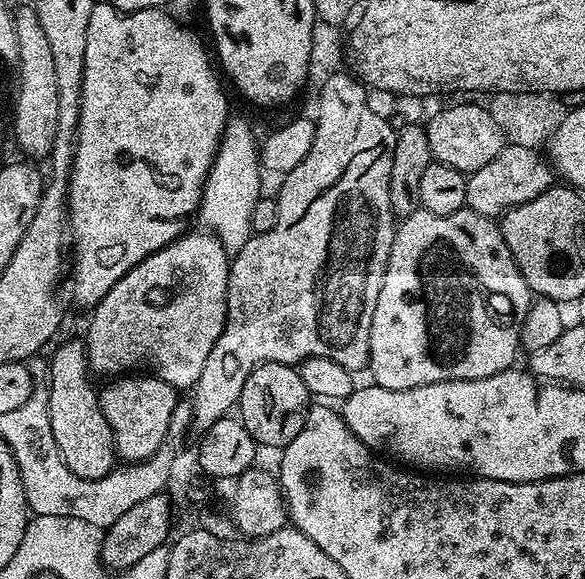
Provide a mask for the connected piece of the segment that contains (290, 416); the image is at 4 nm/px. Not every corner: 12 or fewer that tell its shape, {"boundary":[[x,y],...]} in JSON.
{"boundary":[[290,363],[249,373],[237,417],[256,444],[301,433],[313,396]]}

